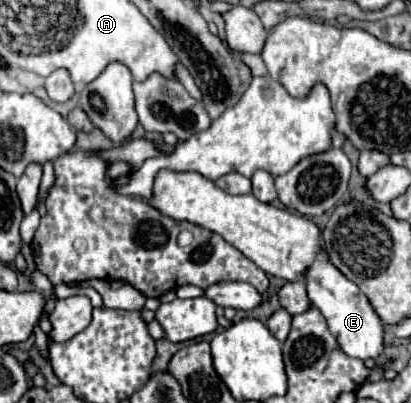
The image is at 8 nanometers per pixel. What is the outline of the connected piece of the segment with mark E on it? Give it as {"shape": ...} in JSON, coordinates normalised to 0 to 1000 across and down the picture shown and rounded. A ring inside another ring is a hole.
{"shape":[[[774,625],[759,660],[740,675],[740,705],[759,759],[769,759],[798,794],[798,814],[852,888],[920,888],[929,878],[929,799],[876,715],[847,695],[803,645],[793,625]]]}

